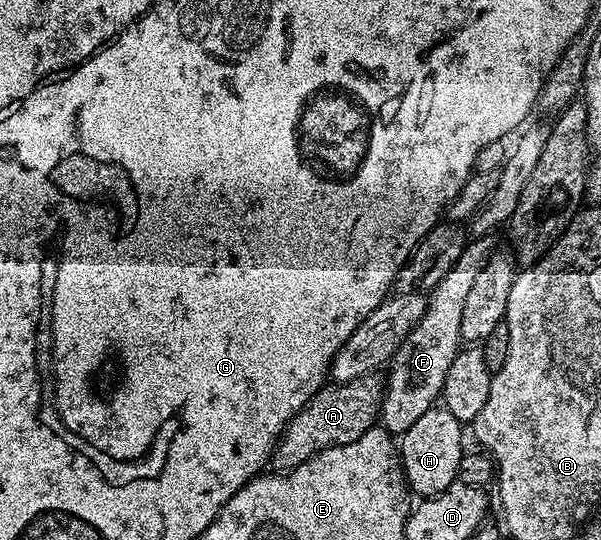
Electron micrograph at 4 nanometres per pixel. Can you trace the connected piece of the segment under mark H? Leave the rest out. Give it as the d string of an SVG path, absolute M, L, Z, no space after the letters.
M434 406L410 426L398 440L400 463L404 465L404 477L408 480L408 487L417 497L427 498L436 496L440 492L457 483L458 462L462 462L466 445L462 421L454 418L443 406Z

